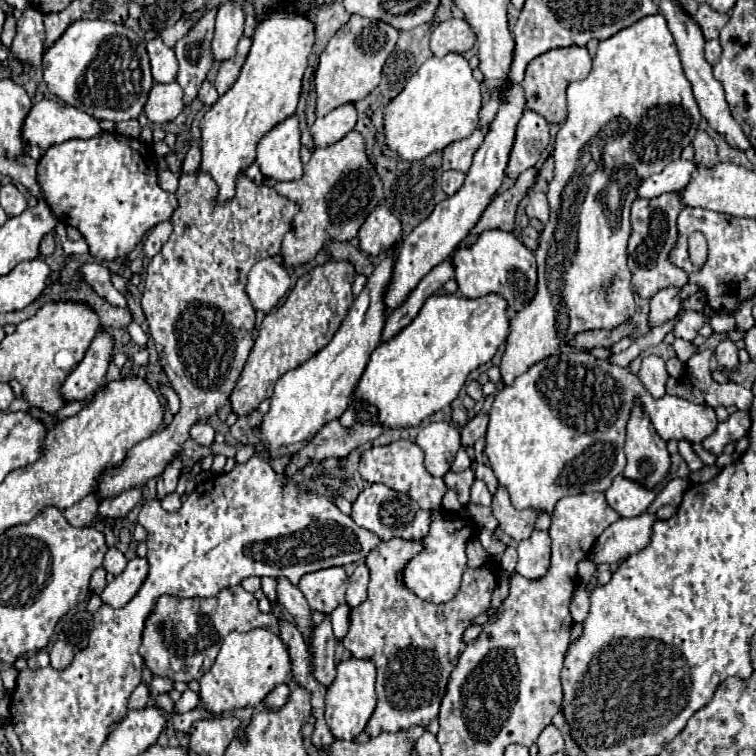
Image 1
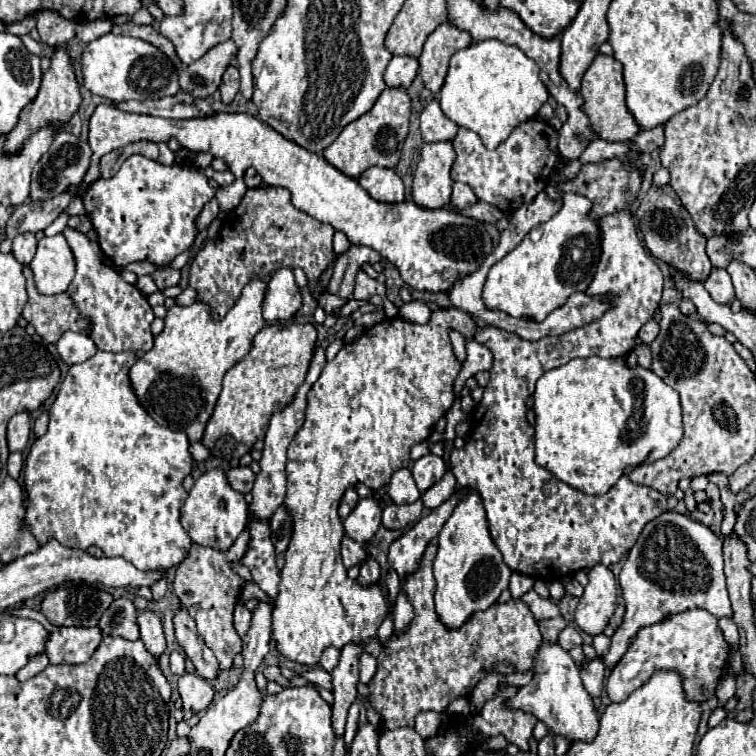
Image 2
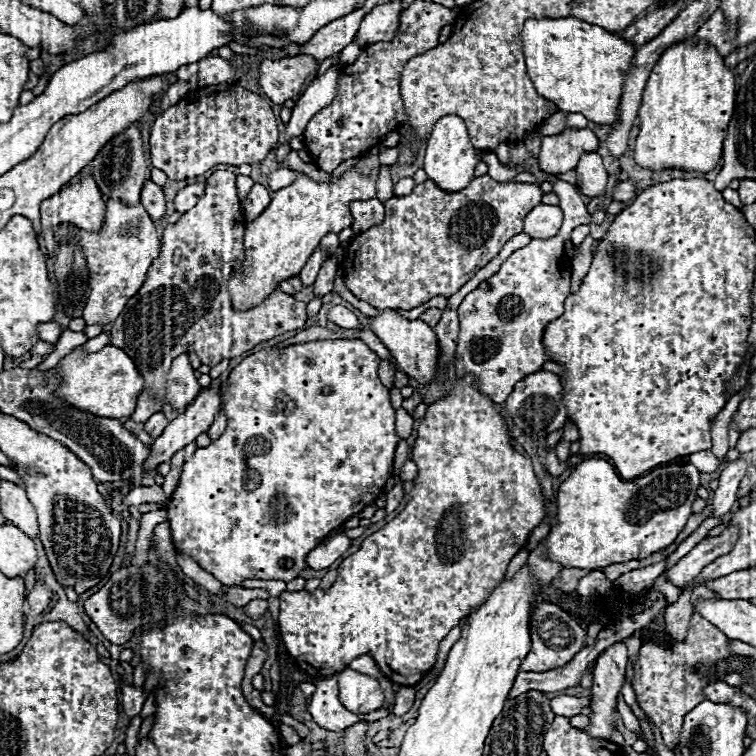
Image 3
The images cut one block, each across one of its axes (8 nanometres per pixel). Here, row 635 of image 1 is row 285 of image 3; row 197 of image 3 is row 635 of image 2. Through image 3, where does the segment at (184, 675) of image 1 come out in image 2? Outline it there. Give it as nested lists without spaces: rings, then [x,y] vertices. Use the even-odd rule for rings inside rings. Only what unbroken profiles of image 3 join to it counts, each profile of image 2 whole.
[[[246,528],[224,552],[192,544],[186,560],[178,566],[174,578],[174,592],[186,606],[188,614],[196,620],[196,628],[204,642],[214,650],[220,662],[220,670],[230,670],[234,656],[242,652],[242,640],[232,626],[232,612],[234,606],[240,602],[240,588],[244,586],[244,580],[230,568],[230,564],[238,564],[244,558],[244,552],[248,552],[248,540],[250,528]]]

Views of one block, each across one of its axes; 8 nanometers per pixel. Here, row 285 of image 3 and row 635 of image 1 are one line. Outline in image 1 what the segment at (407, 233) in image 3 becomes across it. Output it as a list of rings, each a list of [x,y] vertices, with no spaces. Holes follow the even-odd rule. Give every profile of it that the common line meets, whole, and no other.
[[[386,540],[382,542],[374,552],[368,554],[366,566],[370,570],[370,584],[368,584],[368,600],[364,600],[360,606],[352,608],[350,614],[350,630],[346,638],[342,640],[344,648],[352,654],[352,658],[358,660],[372,660],[372,664],[378,670],[376,680],[376,692],[378,692],[378,706],[366,726],[366,732],[370,736],[378,736],[380,732],[398,732],[406,730],[410,726],[428,726],[434,718],[438,718],[440,700],[444,698],[444,692],[448,688],[448,680],[452,676],[452,668],[456,666],[456,660],[460,652],[464,652],[464,632],[468,626],[472,626],[474,618],[480,616],[492,598],[492,592],[498,582],[500,566],[494,566],[490,560],[482,564],[480,568],[468,568],[462,586],[446,604],[430,604],[426,600],[420,600],[402,580],[402,572],[408,566],[408,562],[424,550],[422,540]]]

